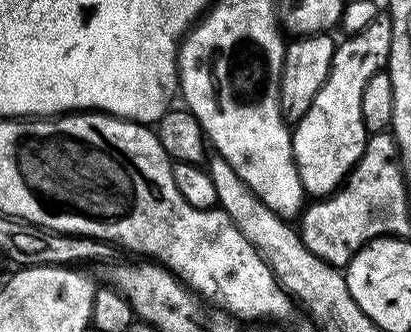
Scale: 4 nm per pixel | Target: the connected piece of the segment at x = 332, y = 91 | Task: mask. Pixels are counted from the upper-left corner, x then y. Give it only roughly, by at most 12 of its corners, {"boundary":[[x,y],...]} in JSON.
{"boundary":[[389,19],[335,47],[292,128],[300,182],[329,196],[364,154],[365,84],[386,67]]}

